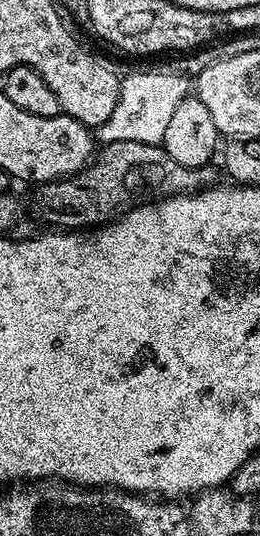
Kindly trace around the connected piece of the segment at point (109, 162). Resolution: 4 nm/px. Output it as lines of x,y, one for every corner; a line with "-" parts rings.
113,141
104,143
91,163
79,172
38,185
34,189
35,212
59,230
94,230
148,198
182,196
184,192
210,188
220,179
218,176
221,172
215,166
186,168
181,162
173,162
158,144

